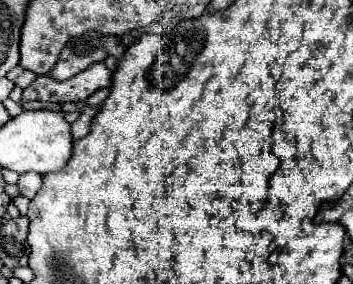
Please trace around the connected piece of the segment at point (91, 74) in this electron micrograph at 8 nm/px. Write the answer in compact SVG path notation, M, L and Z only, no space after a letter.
M103 62L91 64L85 72L59 82L49 76L37 76L31 86L23 90L23 100L41 100L53 104L68 102L85 102L99 88L107 88L111 84L111 72Z

